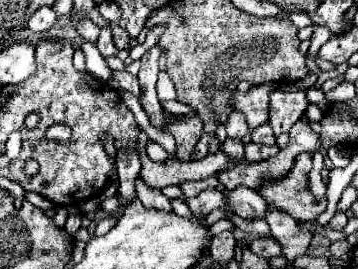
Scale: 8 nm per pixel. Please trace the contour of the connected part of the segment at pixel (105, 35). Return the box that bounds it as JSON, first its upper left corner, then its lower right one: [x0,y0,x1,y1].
[96,27,128,59]

